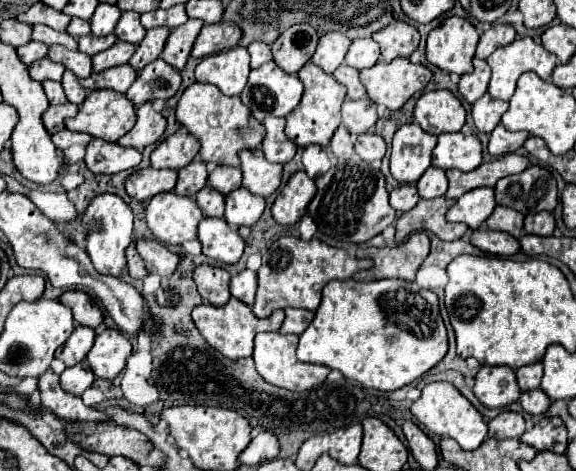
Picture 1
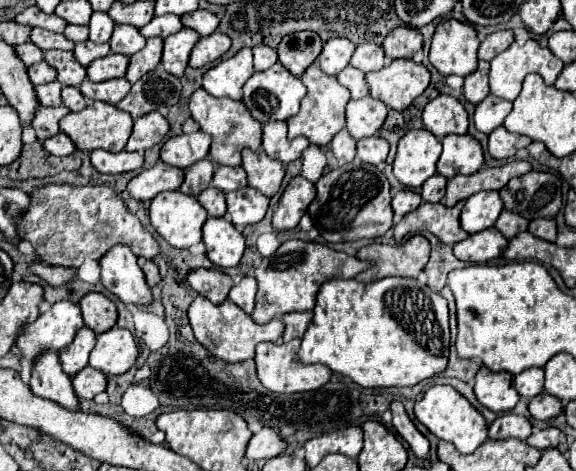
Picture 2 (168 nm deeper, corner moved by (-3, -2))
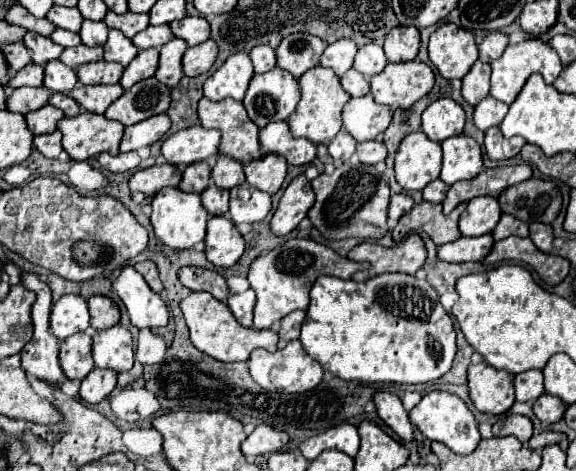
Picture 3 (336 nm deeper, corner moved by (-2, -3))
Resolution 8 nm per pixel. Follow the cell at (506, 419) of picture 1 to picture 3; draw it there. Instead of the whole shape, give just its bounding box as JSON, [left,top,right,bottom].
[493,415,533,443]

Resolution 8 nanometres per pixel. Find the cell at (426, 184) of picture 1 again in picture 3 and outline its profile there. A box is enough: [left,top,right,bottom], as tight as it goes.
[423,179,449,203]

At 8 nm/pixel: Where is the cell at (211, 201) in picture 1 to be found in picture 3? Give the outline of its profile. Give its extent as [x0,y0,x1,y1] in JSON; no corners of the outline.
[201,185,229,215]

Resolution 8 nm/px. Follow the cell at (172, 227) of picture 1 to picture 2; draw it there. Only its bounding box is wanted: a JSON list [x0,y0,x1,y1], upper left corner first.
[150,190,208,248]

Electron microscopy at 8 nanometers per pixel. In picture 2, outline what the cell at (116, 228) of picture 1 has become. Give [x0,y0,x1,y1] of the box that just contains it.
[102,246,152,306]

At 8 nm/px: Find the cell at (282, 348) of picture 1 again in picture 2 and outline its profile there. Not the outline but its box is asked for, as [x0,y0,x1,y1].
[256,338,332,394]

